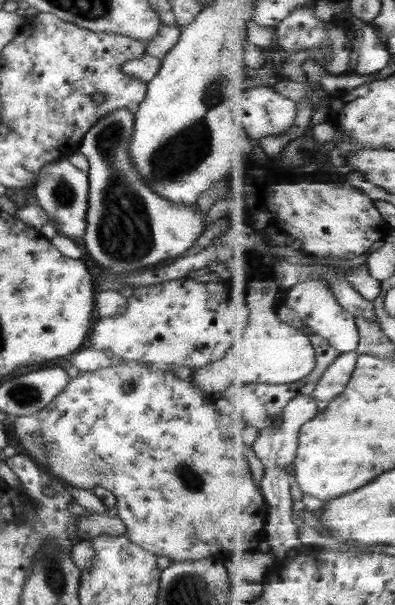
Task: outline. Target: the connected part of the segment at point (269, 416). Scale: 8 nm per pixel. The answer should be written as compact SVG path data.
M285 303L277 306L276 312L285 324L289 324L289 326L301 330L302 332L304 332L302 327L306 327L308 329L311 333L311 341L313 342L316 352L319 355L317 358L319 364L313 374L310 374L310 376L300 381L277 385L250 382L250 384L230 384L230 386L226 388L221 399L223 407L228 412L234 413L237 417L241 417L244 414L246 421L248 421L250 425L258 427L260 430L266 429L270 427L270 425L274 424L274 420L276 420L278 416L284 416L286 407L294 400L294 398L300 395L314 394L316 387L318 387L318 382L322 379L324 372L326 372L326 370L328 370L334 362L336 362L339 356L342 355L342 352L330 345L330 342L326 338L323 338L321 335L314 332L314 330L310 329L288 304Z

